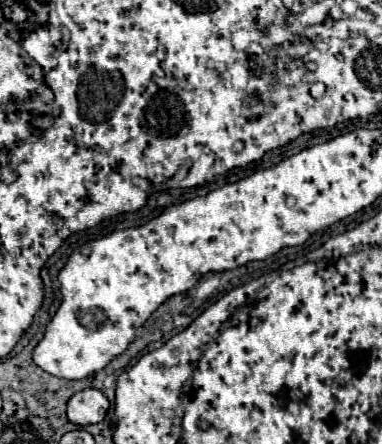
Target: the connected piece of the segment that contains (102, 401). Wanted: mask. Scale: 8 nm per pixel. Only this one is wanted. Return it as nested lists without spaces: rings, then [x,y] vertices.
[[[95,388],[81,390],[67,402],[67,418],[77,426],[101,422],[107,410],[109,410],[109,400],[101,390]]]

